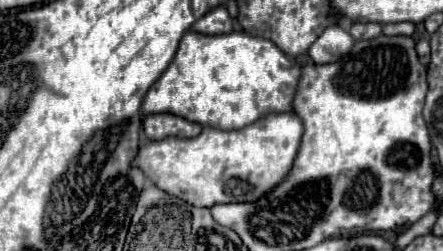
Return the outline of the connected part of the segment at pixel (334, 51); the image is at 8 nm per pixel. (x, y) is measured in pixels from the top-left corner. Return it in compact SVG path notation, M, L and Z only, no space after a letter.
M331 24L325 32L311 44L309 56L315 64L329 64L341 60L353 46L353 38L339 24Z

